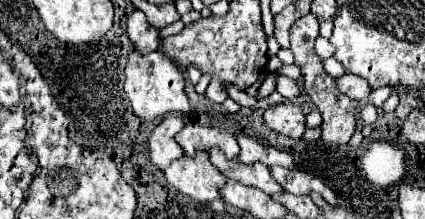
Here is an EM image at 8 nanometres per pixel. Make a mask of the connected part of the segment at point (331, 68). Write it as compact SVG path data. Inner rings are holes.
M333 57L324 59L322 61L322 64L323 64L324 70L334 78L341 77L342 75L345 74L343 65ZM337 68L338 68L338 75L334 75L337 71Z

